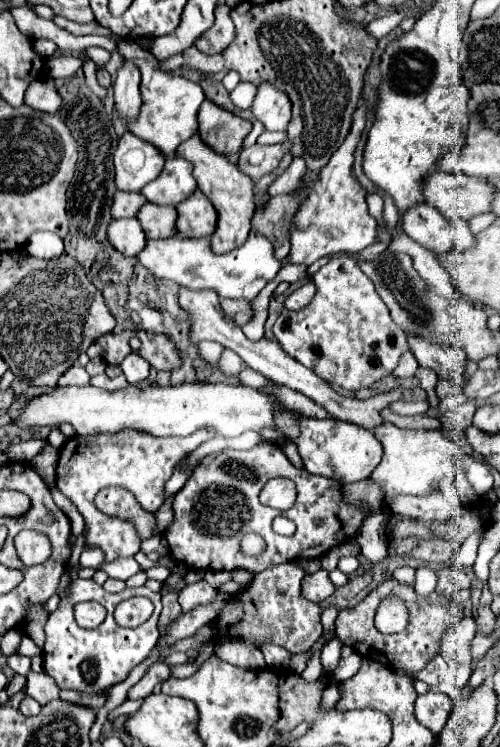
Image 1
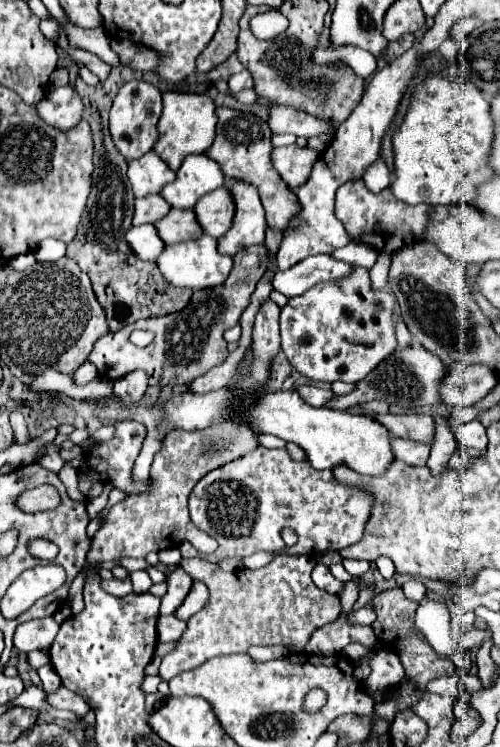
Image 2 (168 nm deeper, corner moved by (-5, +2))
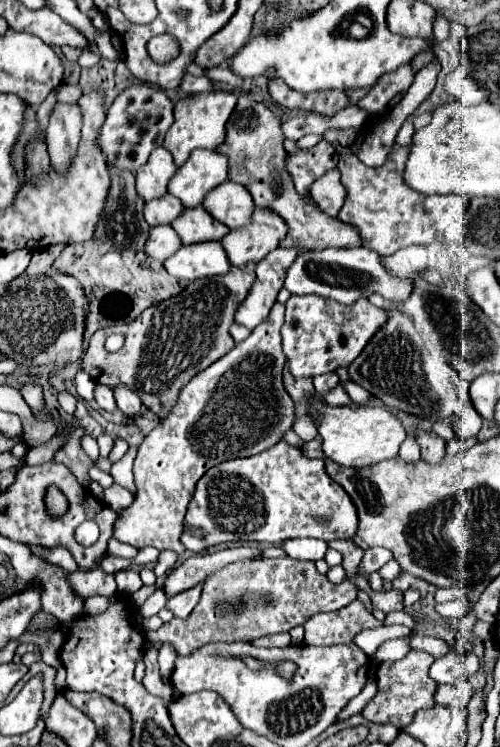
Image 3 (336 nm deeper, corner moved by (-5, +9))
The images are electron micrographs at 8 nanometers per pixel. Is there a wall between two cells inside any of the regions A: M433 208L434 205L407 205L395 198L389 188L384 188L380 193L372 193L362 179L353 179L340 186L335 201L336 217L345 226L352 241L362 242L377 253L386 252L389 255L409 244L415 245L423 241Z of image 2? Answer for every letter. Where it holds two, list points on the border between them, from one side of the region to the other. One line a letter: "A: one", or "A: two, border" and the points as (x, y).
A: one

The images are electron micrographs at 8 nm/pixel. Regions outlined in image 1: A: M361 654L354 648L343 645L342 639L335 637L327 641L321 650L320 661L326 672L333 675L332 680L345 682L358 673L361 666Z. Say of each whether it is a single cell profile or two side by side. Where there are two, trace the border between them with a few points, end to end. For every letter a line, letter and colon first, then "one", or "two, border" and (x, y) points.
A: two, border (343, 645), (337, 665), (332, 670), (332, 673)

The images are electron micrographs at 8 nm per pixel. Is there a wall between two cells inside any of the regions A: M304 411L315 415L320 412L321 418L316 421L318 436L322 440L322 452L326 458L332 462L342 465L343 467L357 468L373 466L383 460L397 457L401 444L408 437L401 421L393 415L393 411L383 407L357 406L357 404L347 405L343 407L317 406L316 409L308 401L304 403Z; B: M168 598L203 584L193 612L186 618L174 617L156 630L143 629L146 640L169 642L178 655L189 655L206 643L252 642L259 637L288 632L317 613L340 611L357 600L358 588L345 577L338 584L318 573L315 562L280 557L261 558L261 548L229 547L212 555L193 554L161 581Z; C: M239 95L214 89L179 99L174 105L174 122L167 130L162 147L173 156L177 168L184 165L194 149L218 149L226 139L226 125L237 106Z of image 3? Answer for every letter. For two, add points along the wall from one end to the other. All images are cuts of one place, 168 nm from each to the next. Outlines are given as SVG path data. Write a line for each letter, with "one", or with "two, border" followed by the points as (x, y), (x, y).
A: one
B: two, border (260, 558), (236, 560), (226, 564), (215, 570), (203, 584)
C: one

